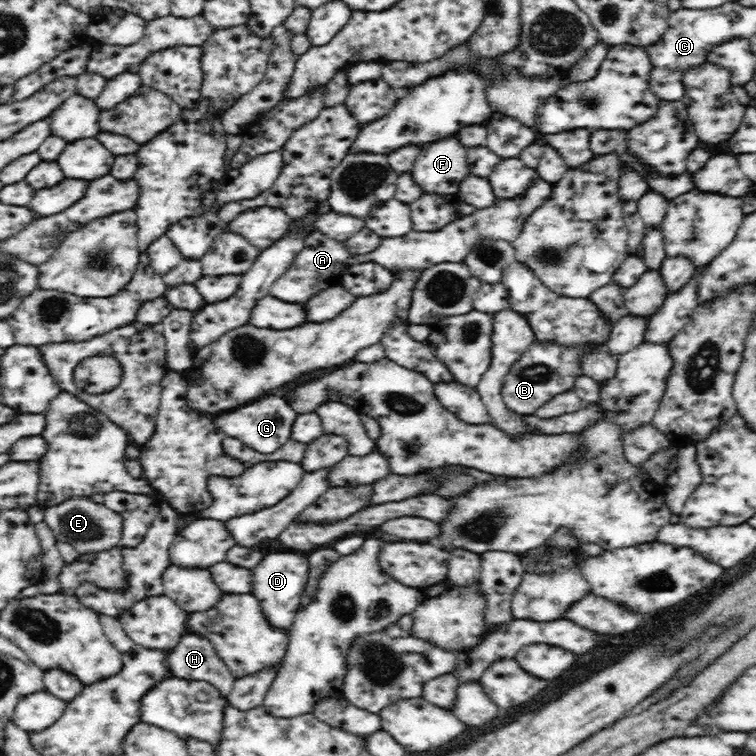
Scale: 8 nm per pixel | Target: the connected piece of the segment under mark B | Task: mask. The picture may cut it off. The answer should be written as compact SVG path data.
M534 342L510 367L510 372L504 377L502 396L506 406L518 414L534 414L542 404L552 400L556 394L570 390L574 386L574 380L582 374L578 358L588 348L592 346L578 346L576 350L560 350L560 346Z

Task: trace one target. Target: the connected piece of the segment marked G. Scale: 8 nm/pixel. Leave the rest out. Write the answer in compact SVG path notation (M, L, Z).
M271 394L268 396L270 398L264 398L260 402L254 402L254 404L247 403L248 406L242 405L242 408L238 408L236 412L218 416L214 420L216 426L222 432L226 432L228 436L240 438L246 446L252 446L256 452L270 454L270 452L278 450L280 446L284 446L290 440L290 428L292 428L292 422L296 420L296 412L288 406L286 400Z

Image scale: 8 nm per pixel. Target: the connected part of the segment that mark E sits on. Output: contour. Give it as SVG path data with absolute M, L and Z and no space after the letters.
M73 496L56 506L44 509L43 519L48 523L59 544L68 543L80 554L102 552L120 545L122 517L106 503L96 503L84 496Z

